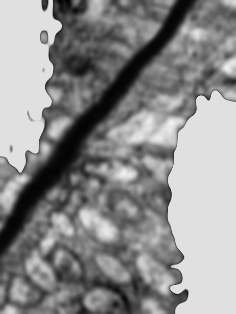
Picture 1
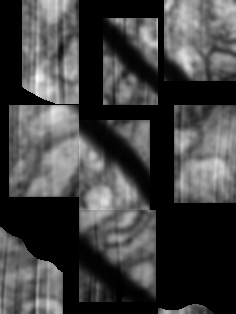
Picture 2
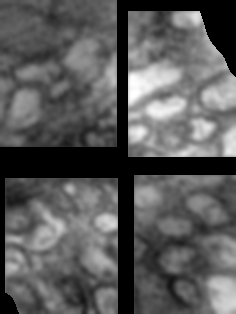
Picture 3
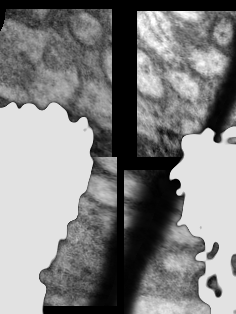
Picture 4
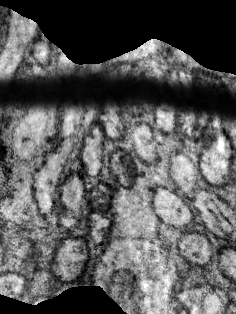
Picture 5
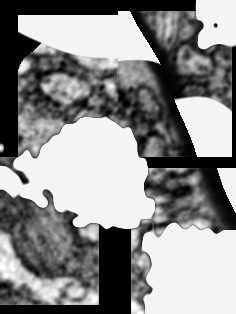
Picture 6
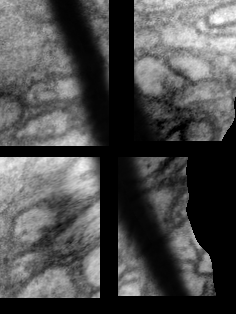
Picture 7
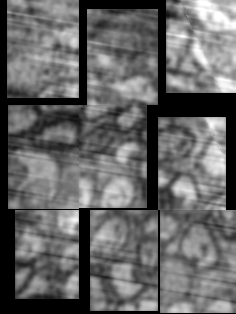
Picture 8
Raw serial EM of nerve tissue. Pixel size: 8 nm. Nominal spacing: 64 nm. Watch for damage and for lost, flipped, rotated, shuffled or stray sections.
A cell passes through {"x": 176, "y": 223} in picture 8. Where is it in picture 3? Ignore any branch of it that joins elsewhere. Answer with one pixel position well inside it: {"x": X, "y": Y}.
{"x": 175, "y": 260}

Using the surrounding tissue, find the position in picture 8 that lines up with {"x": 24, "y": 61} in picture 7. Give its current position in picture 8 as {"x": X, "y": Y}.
{"x": 37, "y": 63}

